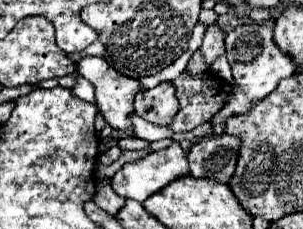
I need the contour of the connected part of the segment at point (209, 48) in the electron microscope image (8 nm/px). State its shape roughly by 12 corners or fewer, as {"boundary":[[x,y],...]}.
{"boundary":[[206,27],[200,53],[206,65],[224,55],[226,29]]}

